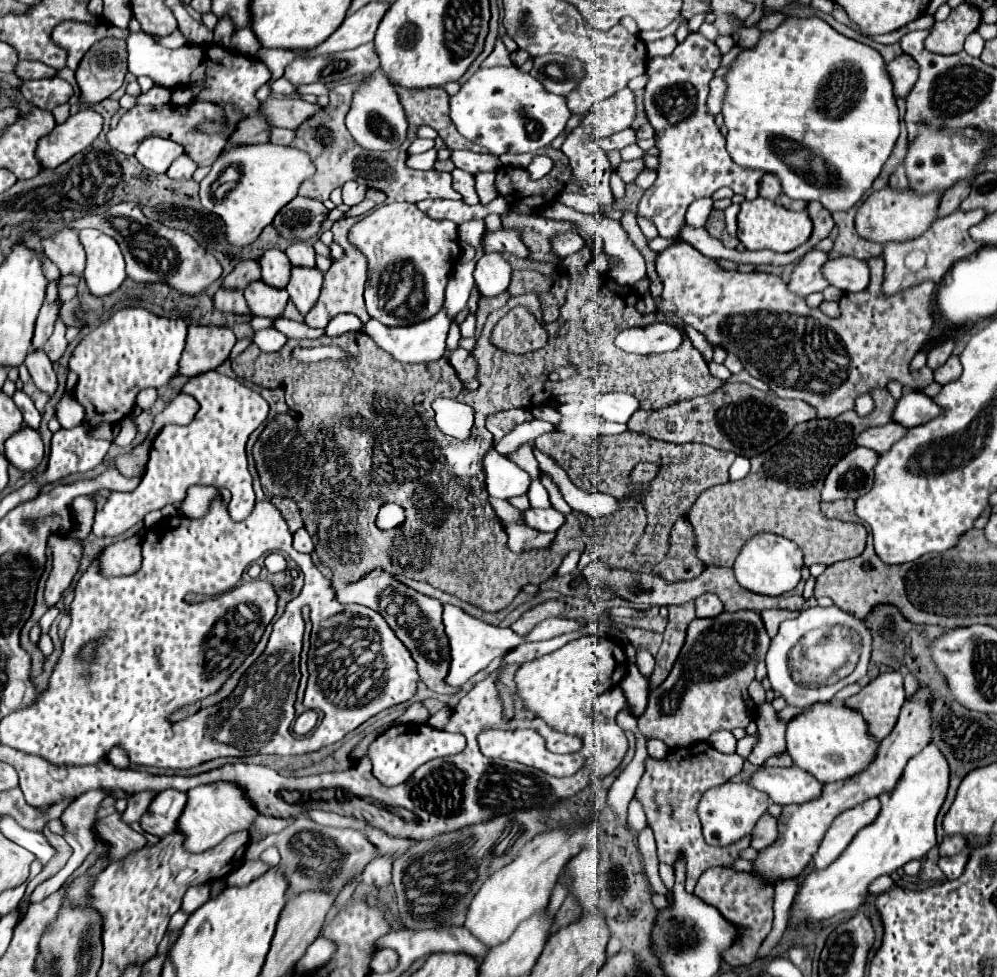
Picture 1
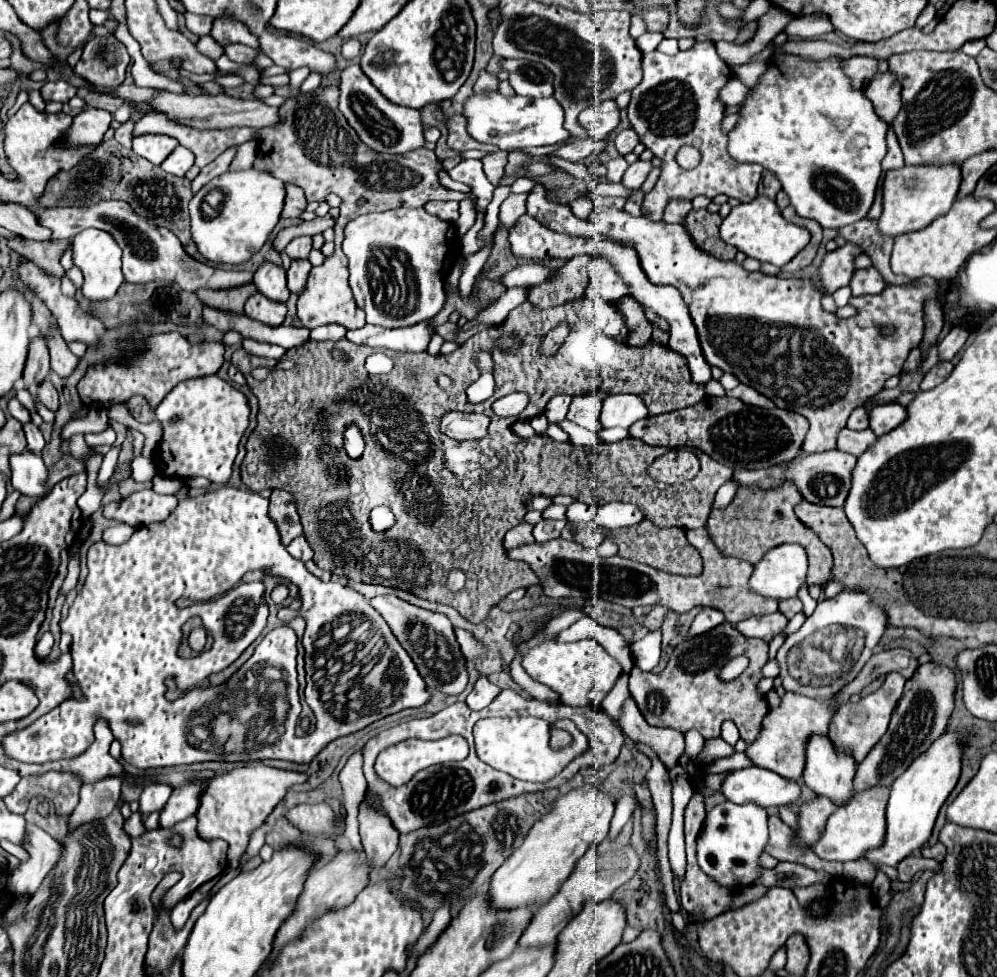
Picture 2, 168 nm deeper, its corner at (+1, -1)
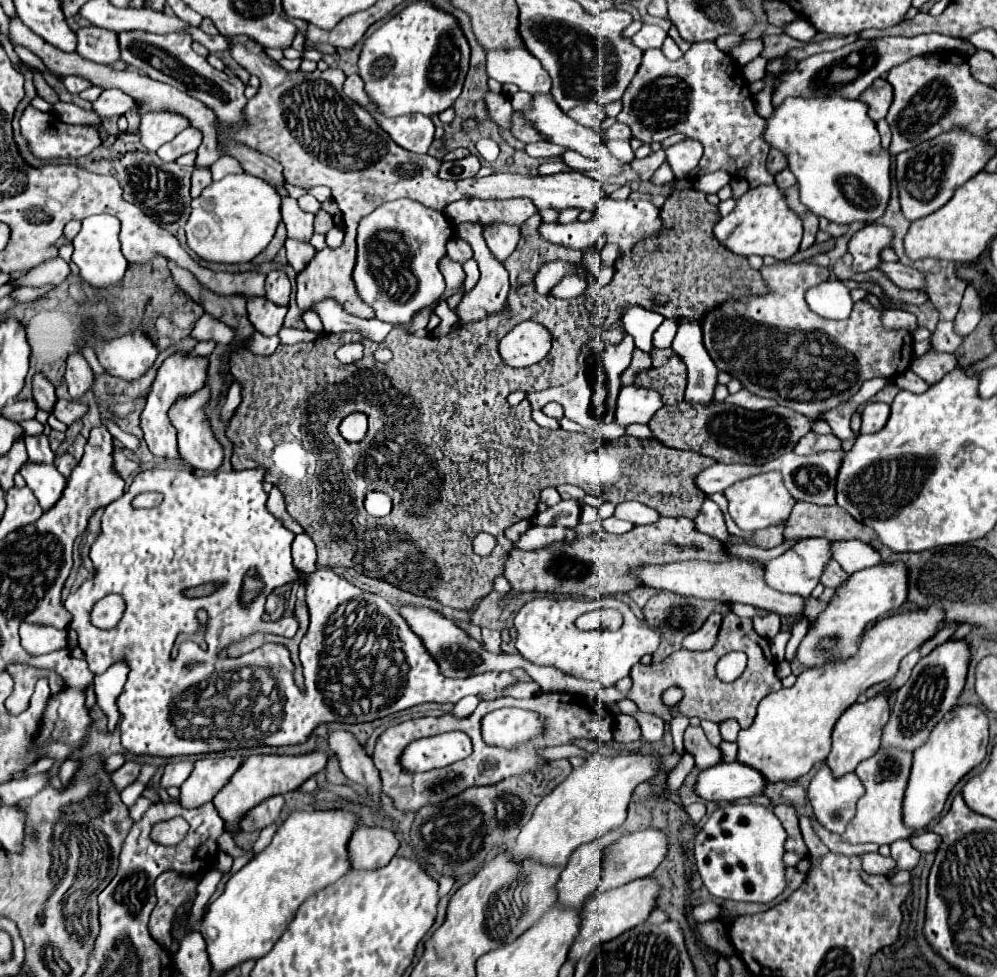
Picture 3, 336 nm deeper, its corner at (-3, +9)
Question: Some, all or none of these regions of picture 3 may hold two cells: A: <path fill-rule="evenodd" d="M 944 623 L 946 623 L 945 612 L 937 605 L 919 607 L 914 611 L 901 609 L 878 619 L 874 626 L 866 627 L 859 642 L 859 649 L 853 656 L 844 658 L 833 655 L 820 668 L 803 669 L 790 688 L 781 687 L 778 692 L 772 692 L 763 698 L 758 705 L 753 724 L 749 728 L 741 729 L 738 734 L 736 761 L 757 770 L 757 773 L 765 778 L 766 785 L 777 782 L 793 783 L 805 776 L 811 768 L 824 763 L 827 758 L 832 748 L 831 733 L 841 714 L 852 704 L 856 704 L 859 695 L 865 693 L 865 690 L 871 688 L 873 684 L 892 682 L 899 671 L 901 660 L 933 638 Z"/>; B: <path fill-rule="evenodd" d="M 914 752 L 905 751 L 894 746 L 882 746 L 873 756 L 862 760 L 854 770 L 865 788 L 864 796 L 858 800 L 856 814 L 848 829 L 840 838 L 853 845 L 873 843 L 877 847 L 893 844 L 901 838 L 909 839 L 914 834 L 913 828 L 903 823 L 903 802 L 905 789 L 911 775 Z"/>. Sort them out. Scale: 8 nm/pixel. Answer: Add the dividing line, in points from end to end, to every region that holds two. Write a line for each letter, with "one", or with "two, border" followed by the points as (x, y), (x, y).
A: one
B: one

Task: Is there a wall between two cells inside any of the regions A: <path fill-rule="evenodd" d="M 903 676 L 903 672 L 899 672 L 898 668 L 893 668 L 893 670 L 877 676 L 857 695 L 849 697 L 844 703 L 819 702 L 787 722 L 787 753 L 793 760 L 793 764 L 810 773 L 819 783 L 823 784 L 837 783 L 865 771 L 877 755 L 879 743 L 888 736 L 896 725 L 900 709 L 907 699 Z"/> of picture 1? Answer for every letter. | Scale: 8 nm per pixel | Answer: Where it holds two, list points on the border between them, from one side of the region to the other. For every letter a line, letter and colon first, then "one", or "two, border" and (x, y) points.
A: two, border (842, 704), (855, 710), (864, 719), (869, 736), (878, 743)

